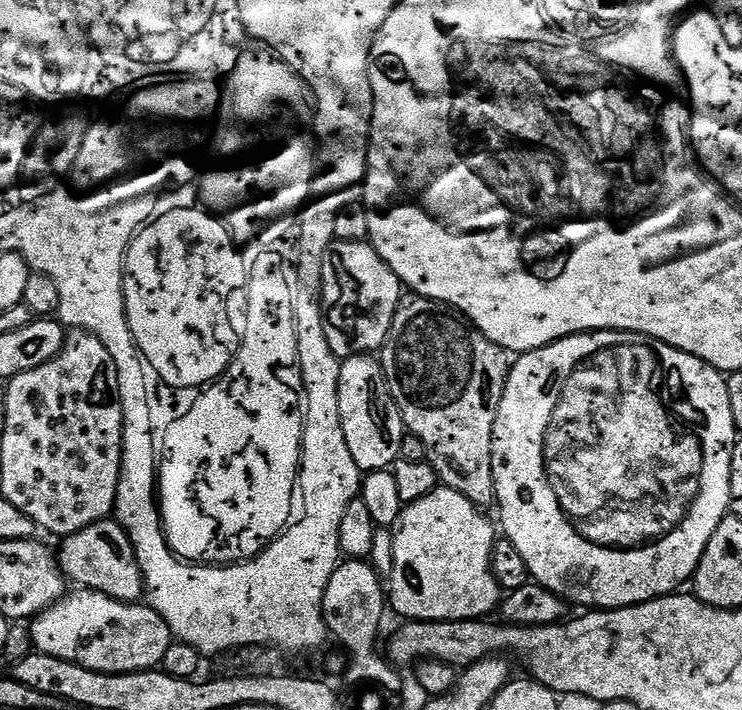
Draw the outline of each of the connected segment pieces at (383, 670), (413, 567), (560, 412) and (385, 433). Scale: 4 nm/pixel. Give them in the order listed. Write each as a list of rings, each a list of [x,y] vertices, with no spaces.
[[[350,558],[337,565],[323,595],[323,616],[329,635],[348,651],[346,667],[352,672],[352,680],[356,680],[356,676],[380,676],[380,680],[388,680],[388,684],[396,688],[396,683],[402,679],[401,673],[385,659],[381,649],[380,652],[376,649],[384,608],[386,612],[384,584],[371,563]]]
[[[437,486],[428,496],[418,498],[417,501],[409,503],[400,511],[400,517],[396,523],[392,537],[394,538],[394,566],[392,575],[386,584],[386,592],[390,597],[390,608],[397,612],[408,622],[418,620],[479,620],[491,617],[491,612],[495,613],[502,603],[502,589],[500,583],[494,578],[492,573],[492,551],[498,539],[498,532],[492,529],[490,521],[484,517],[485,513],[476,507],[470,498],[458,494],[458,490]]]
[[[633,342],[602,350],[597,356],[580,365],[566,382],[562,394],[558,398],[558,406],[550,418],[548,433],[544,439],[544,468],[548,471],[548,481],[560,503],[560,509],[576,526],[576,531],[586,537],[592,544],[602,544],[621,550],[640,550],[660,540],[664,536],[674,534],[687,516],[692,516],[692,508],[696,508],[696,500],[700,497],[700,488],[704,488],[704,439],[695,434],[692,420],[680,416],[676,412],[676,404],[672,401],[672,391],[668,389],[668,368],[664,368],[662,350],[665,345],[659,342]]]
[[[375,355],[349,356],[341,363],[340,377],[338,378],[338,410],[342,414],[342,434],[346,434],[346,446],[350,446],[350,454],[354,458],[354,462],[358,462],[361,473],[383,472],[391,469],[395,462],[400,459],[400,451],[402,450],[402,442],[406,435],[406,429],[404,427],[404,415],[398,410],[398,406],[388,389],[388,383],[384,377],[384,367],[380,365],[379,359]]]

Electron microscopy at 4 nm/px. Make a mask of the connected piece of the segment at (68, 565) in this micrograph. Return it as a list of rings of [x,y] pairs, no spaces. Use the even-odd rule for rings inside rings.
[[[107,519],[92,523],[82,530],[76,531],[74,535],[65,537],[61,544],[60,550],[58,549],[57,565],[71,583],[74,581],[78,583],[75,585],[83,589],[104,593],[108,597],[113,597],[124,603],[137,603],[143,597],[144,579],[141,576],[137,556],[134,554],[133,544],[116,521]]]

